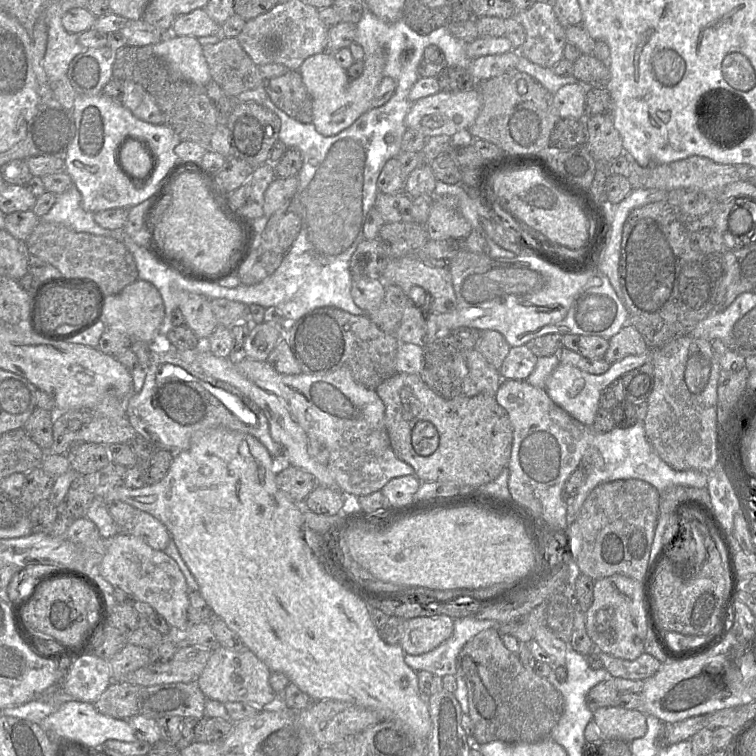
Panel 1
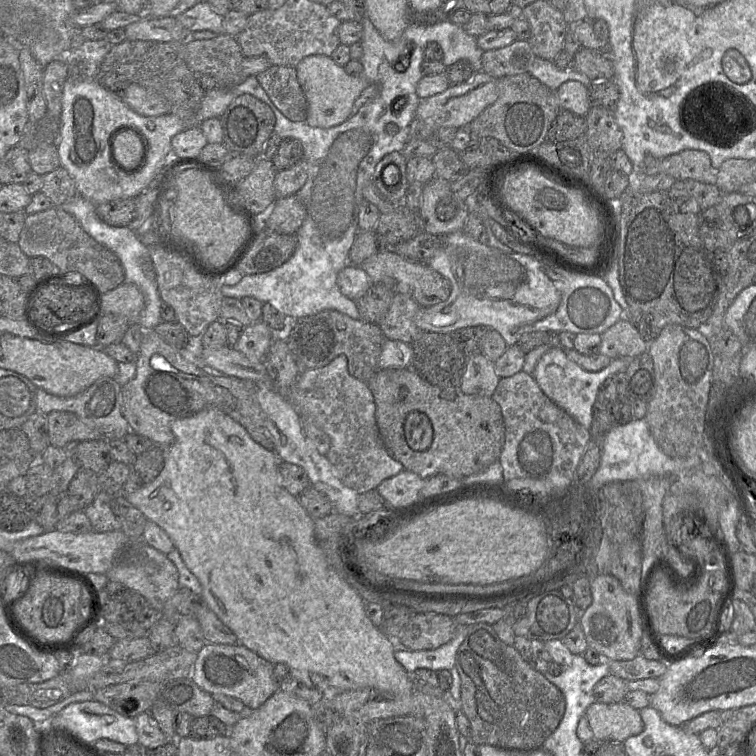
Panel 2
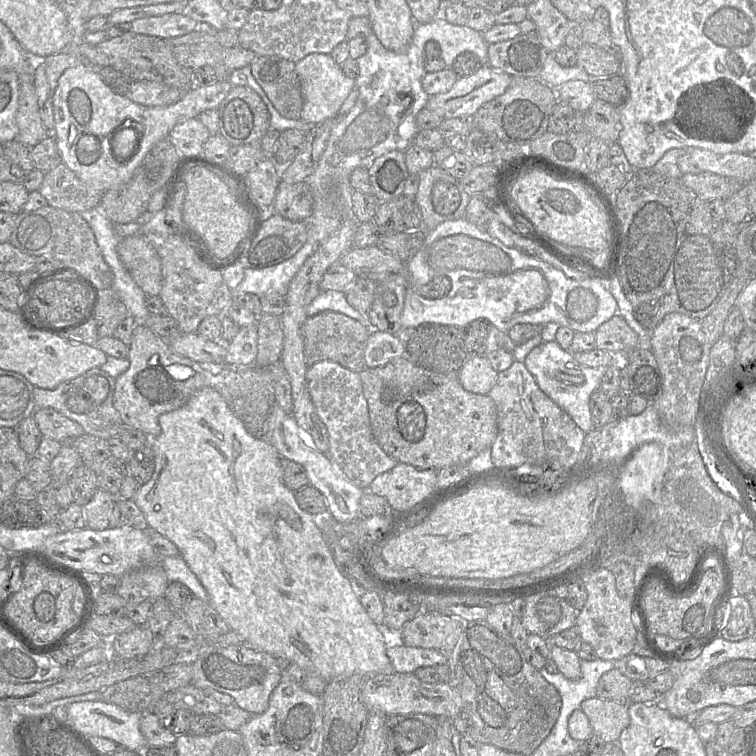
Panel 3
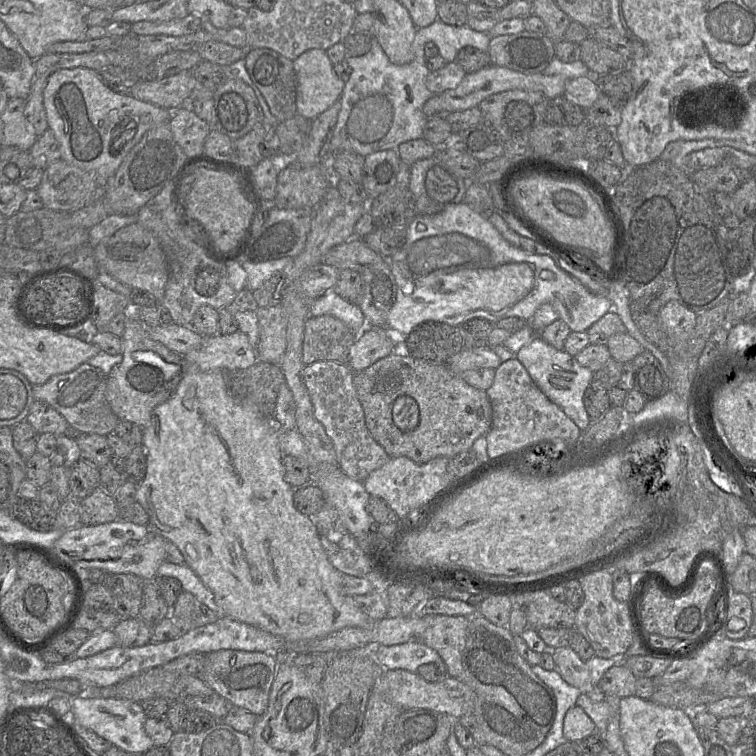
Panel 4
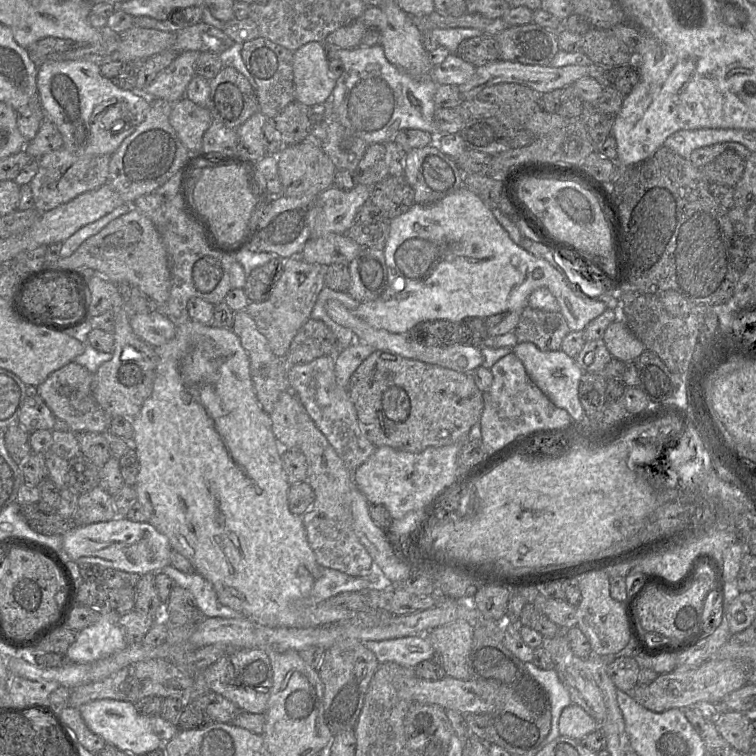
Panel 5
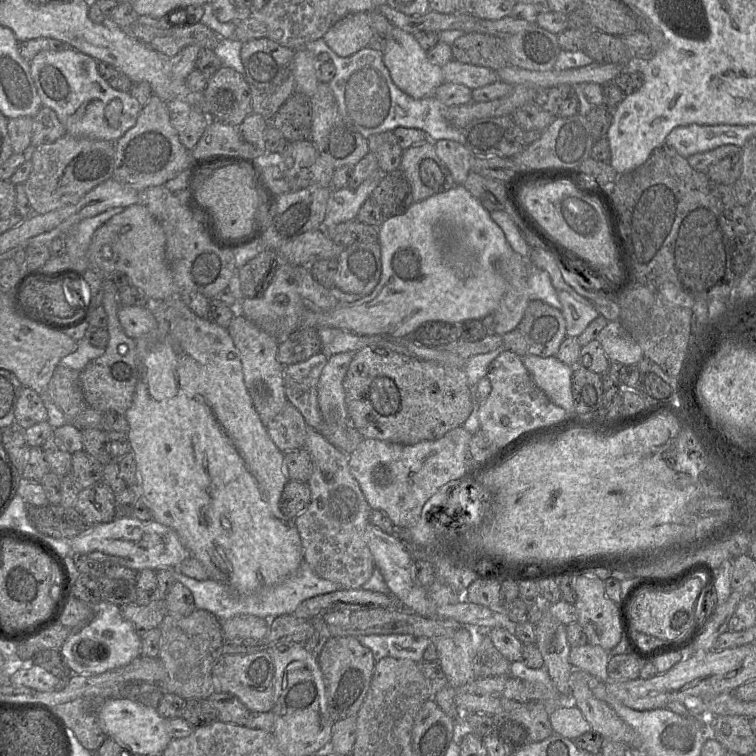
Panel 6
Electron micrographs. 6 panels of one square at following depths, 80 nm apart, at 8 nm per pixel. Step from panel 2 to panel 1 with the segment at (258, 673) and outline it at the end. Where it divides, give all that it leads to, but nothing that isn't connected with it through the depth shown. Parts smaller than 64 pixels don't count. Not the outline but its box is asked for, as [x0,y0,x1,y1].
[197,647,280,710]

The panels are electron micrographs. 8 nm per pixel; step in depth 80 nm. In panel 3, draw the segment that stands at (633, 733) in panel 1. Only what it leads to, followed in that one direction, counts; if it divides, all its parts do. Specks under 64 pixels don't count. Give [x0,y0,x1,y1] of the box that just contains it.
[580,696,630,743]

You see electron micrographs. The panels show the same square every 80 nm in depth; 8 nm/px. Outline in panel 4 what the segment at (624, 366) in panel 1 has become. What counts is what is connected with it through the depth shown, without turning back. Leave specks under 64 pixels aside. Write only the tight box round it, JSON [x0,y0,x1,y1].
[516,336,594,431]

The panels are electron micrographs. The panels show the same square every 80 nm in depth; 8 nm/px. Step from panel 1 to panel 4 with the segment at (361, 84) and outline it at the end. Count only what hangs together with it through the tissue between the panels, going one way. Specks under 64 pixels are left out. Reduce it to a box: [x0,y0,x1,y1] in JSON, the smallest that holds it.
[293,50,345,121]

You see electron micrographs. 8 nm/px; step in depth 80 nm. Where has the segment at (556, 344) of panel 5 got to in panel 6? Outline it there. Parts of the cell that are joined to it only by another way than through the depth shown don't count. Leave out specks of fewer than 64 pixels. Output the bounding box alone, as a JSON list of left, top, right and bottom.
[502,300,566,357]

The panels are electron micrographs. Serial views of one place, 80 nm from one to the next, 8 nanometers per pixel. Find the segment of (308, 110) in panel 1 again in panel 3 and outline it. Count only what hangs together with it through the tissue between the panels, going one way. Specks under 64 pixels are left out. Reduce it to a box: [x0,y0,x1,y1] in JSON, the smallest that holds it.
[249,56,303,119]

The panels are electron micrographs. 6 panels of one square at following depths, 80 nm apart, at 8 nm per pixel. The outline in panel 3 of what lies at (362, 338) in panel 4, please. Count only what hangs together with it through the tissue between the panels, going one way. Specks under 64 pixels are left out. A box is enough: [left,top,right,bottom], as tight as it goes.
[364,330,405,368]

